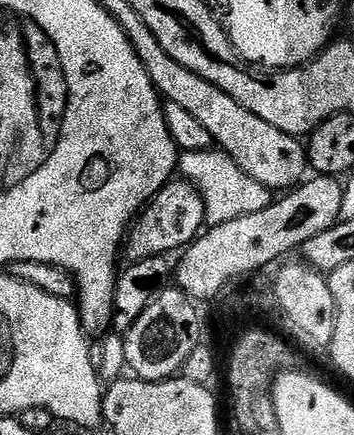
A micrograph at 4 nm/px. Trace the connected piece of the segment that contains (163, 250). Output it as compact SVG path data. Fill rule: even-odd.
M175 178L154 194L133 224L124 245L125 256L128 255L129 262L139 263L157 255L169 256L169 251L181 252L203 234L206 226L206 210L200 193L185 179Z

